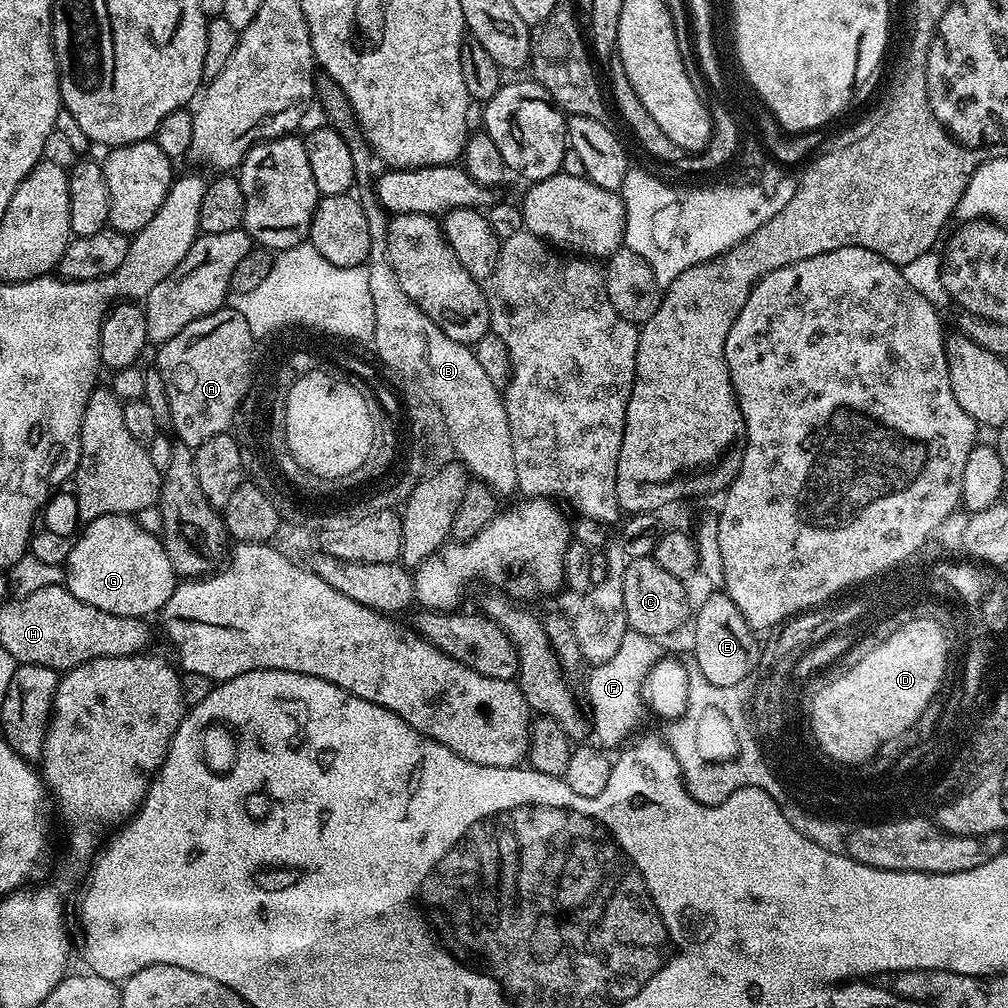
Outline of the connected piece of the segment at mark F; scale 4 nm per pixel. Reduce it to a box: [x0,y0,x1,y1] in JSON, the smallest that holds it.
[587,630,662,749]

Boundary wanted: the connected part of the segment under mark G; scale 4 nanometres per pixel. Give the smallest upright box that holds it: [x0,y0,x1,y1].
[66,515,178,617]

